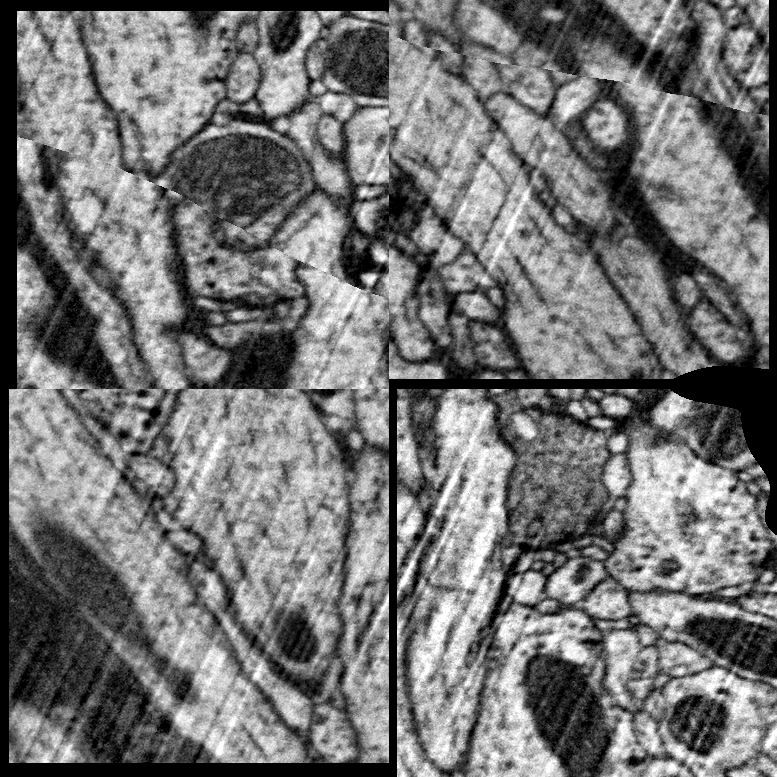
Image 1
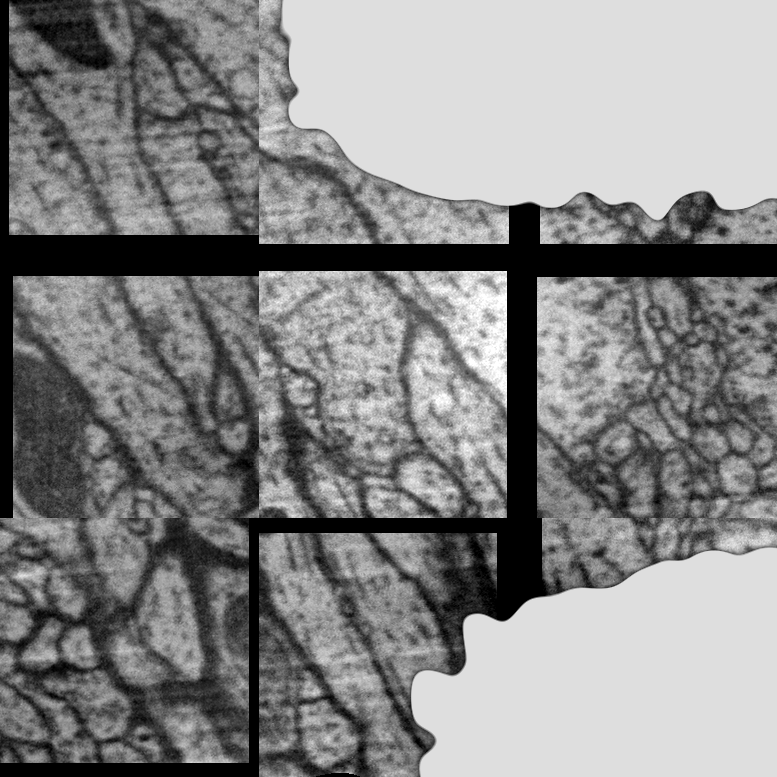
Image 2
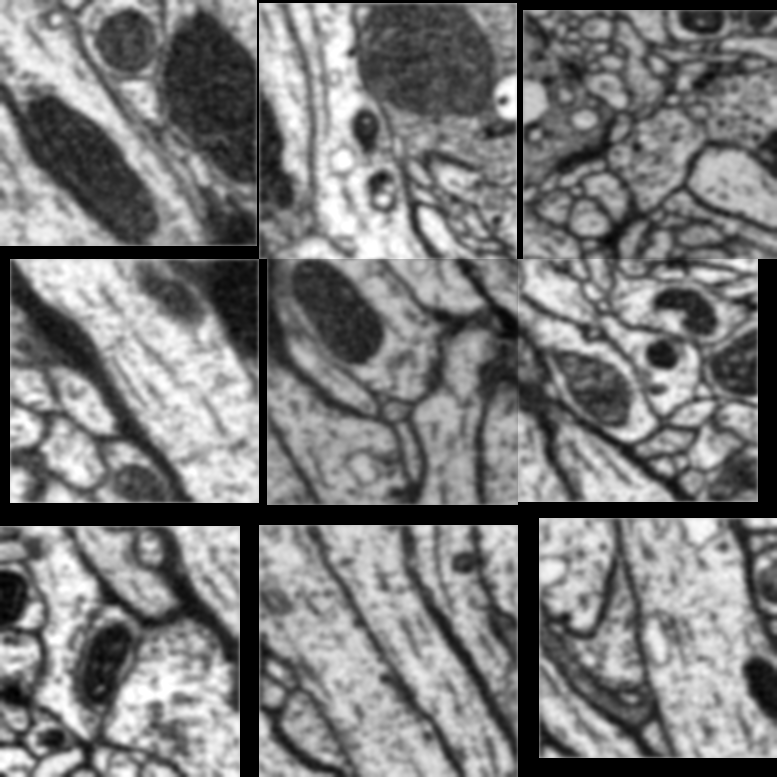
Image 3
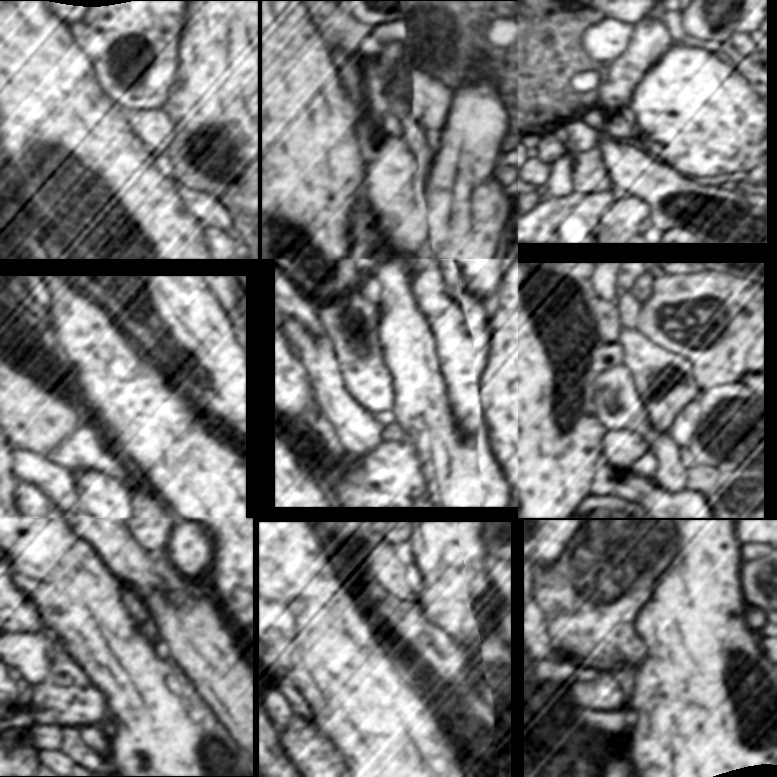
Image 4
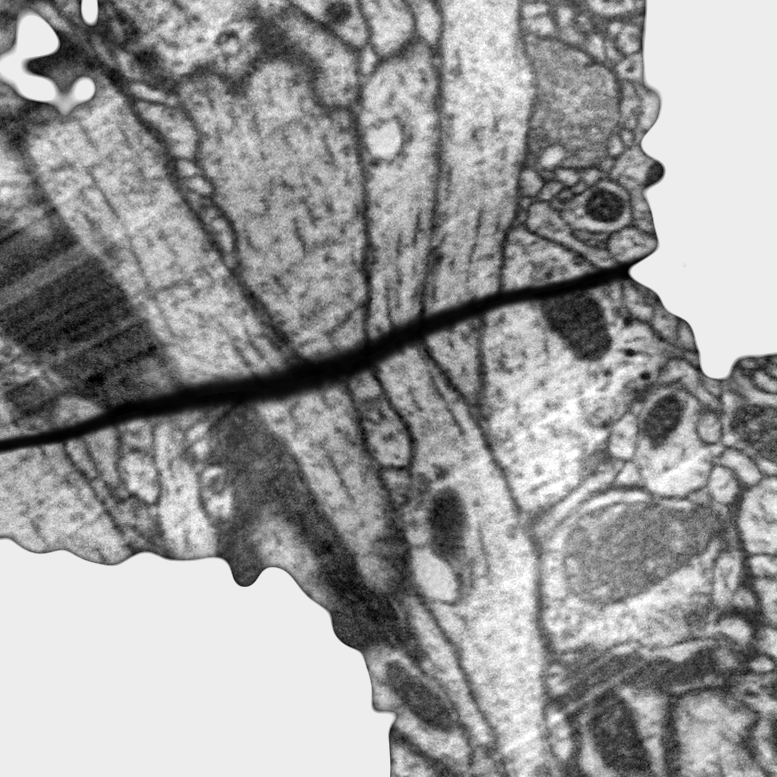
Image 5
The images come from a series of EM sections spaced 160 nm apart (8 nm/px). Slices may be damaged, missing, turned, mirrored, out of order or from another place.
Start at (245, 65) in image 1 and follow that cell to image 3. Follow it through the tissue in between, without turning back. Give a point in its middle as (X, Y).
(669, 441)

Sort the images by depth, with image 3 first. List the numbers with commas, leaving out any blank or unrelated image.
3, 4, 1, 5, 2

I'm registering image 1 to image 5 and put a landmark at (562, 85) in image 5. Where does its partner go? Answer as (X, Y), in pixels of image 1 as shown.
(548, 450)

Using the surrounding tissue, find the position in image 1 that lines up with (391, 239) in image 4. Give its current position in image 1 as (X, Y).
(375, 585)

